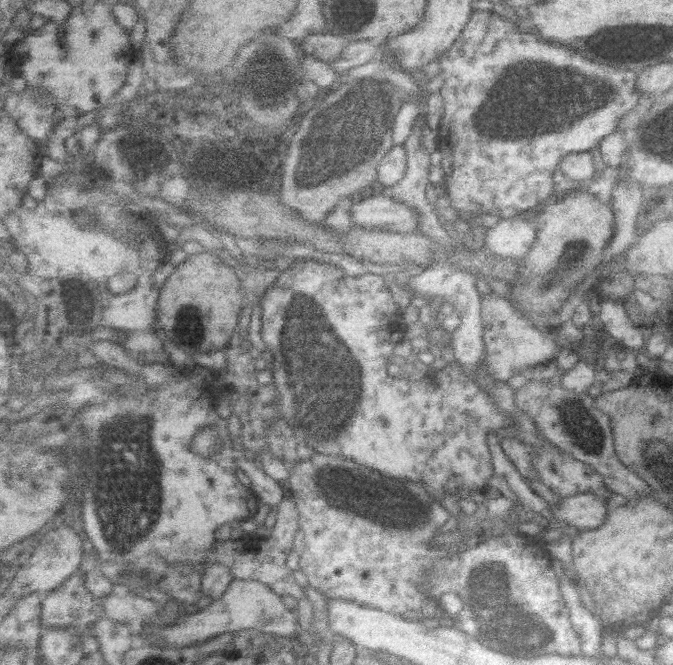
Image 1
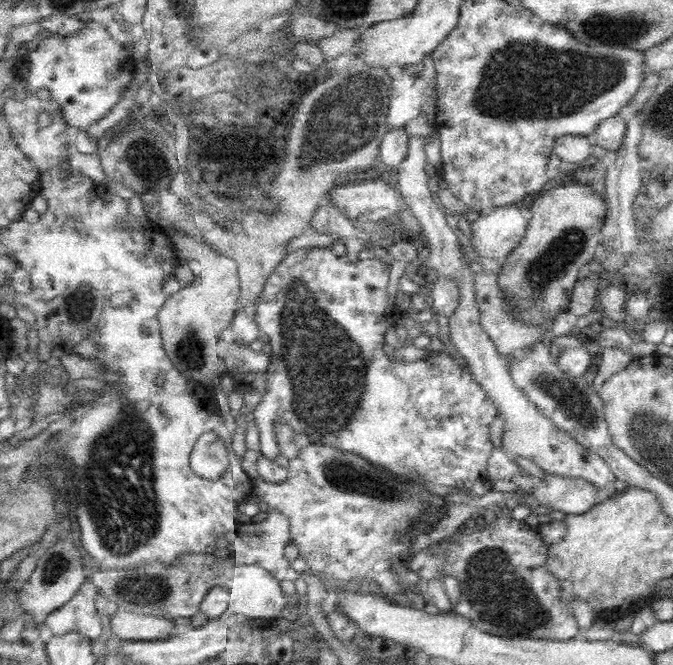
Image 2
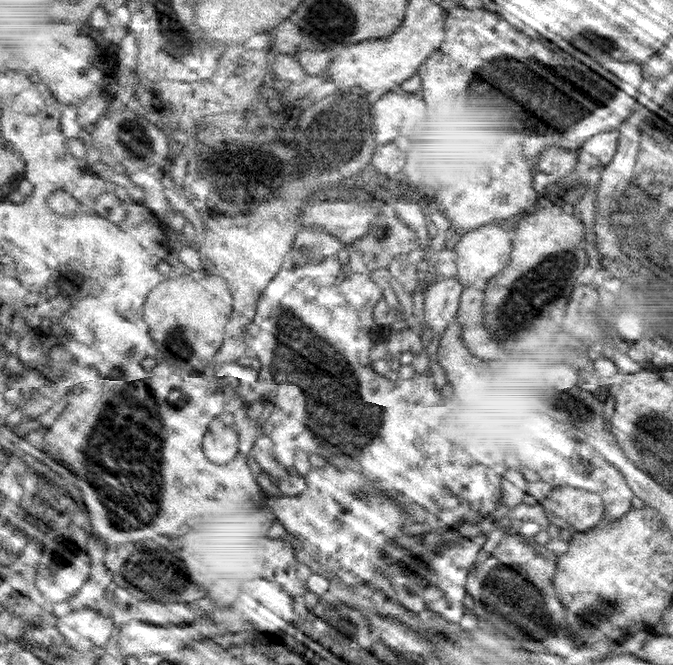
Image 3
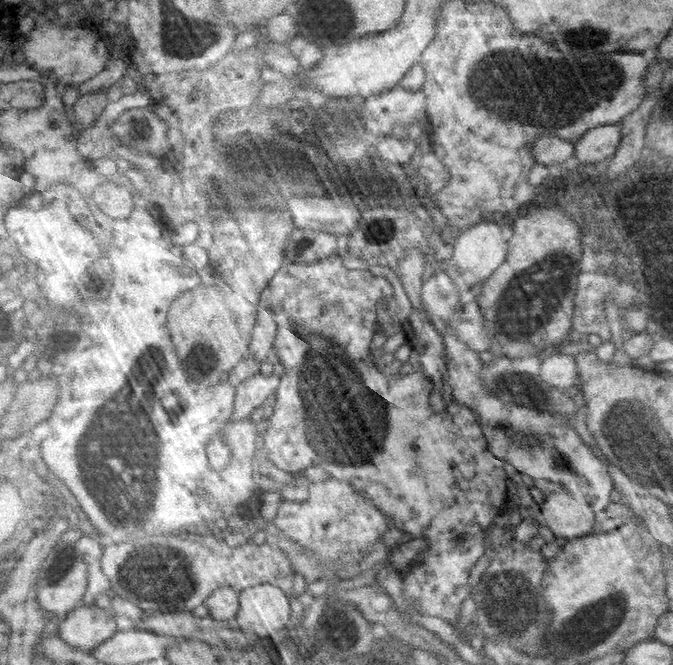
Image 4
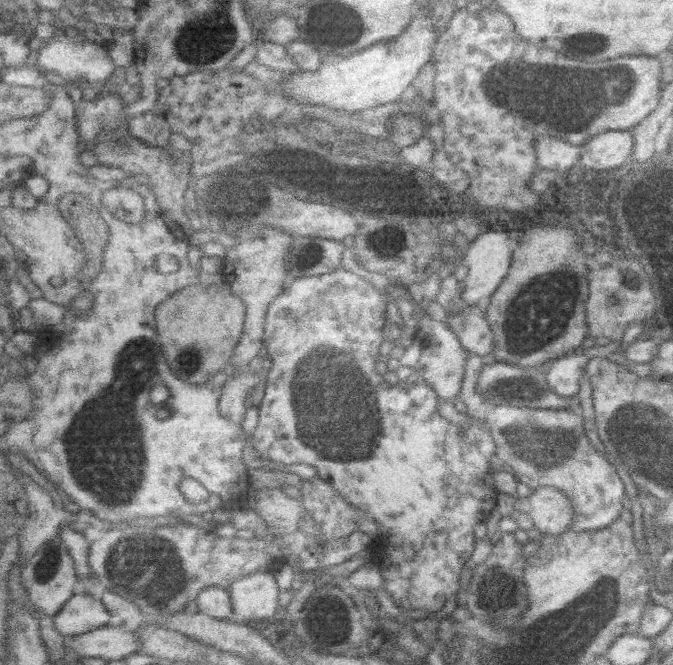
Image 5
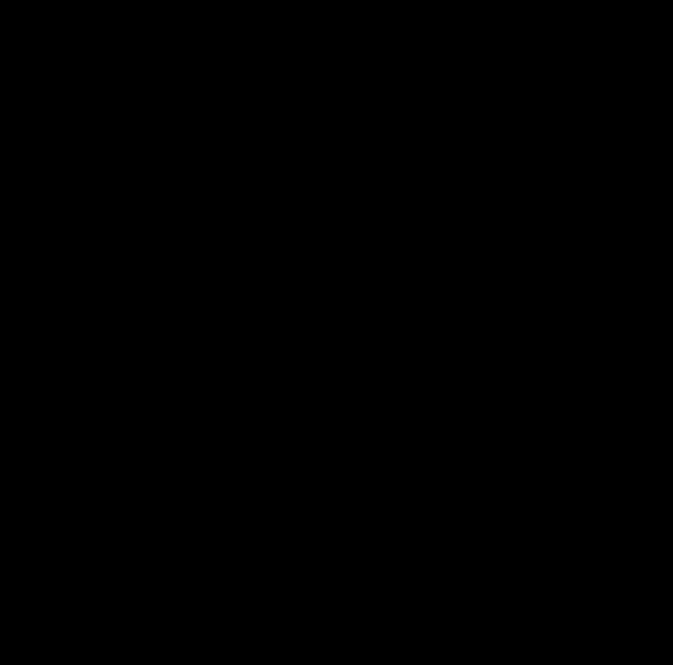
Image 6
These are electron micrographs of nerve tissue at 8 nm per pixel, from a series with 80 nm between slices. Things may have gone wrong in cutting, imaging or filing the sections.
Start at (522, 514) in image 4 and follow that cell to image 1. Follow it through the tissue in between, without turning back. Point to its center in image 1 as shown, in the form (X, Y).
(584, 512)

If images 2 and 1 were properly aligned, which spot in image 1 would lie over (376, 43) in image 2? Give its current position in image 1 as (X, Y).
(378, 59)

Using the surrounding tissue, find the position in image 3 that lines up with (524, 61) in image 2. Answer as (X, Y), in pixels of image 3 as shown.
(514, 78)

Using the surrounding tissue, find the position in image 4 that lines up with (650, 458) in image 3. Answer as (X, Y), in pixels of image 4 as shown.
(627, 453)

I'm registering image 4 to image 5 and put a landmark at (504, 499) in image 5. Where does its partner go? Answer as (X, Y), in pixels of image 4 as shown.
(515, 505)

